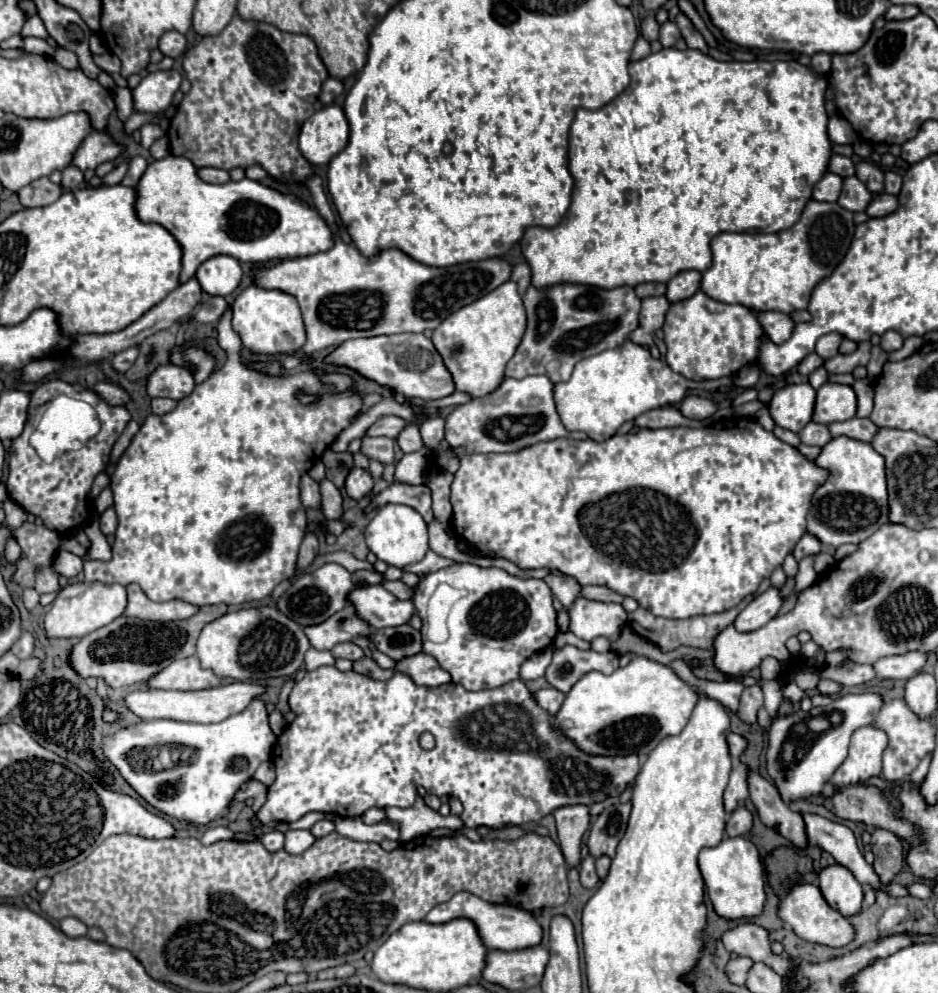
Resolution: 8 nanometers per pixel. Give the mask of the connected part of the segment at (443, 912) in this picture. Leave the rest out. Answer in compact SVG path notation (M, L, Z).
M462 891L462 893L456 893L450 901L442 903L442 905L436 905L424 921L428 923L446 923L450 919L456 919L456 917L466 917L466 919L472 919L478 927L478 933L484 941L484 945L488 949L528 949L528 947L534 947L534 945L540 945L542 941L542 935L544 935L544 929L542 925L536 921L536 917L526 911L526 909L518 909L518 907L512 907L512 905L490 905L488 901L482 901L478 895L470 893L470 891Z

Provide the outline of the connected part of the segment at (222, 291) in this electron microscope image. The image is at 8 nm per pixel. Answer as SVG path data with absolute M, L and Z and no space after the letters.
M218 255L218 257L206 259L198 267L196 279L206 293L224 297L238 287L240 279L242 279L242 269L234 257Z

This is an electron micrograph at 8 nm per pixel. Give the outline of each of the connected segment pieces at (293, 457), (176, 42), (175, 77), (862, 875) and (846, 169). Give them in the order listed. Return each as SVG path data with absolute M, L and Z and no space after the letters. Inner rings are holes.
M226 309L220 325L218 325L218 345L228 353L228 361L222 369L214 371L204 383L196 385L194 391L184 397L178 407L166 415L148 415L142 423L140 431L132 437L128 449L122 453L114 473L110 475L110 489L114 493L114 509L118 513L118 529L114 533L114 545L112 545L112 559L110 561L94 561L84 565L84 581L100 581L100 583L138 583L146 597L152 601L172 601L180 599L192 605L212 605L212 603L226 603L226 605L242 605L250 601L260 601L268 597L278 583L288 579L296 569L296 555L298 547L302 543L302 537L306 533L306 509L300 503L300 477L306 473L316 461L320 461L322 453L336 441L336 437L352 425L352 421L362 413L362 395L354 392L334 393L329 385L320 382L314 373L306 371L296 375L284 375L284 377L266 377L264 373L254 373L254 369L246 369L246 365L240 363L240 337L232 331L230 325L232 311ZM303 392L316 394L317 400L311 405L301 404L294 394Z
M168 31L168 33L164 33L160 37L158 49L162 51L162 55L176 59L186 51L186 37L182 33L178 33L178 31Z
M174 69L148 73L132 91L134 109L140 113L154 113L156 117L160 117L162 111L170 107L172 97L180 87L180 81L182 75Z
M802 813L802 819L806 821L806 837L810 837L810 845L818 845L822 851L830 853L836 863L848 867L862 885L884 889L872 865L868 865L858 851L856 837L850 827L810 813Z
M832 155L830 165L828 165L828 171L830 171L830 173L836 173L836 175L840 175L840 177L850 177L850 175L854 175L854 163L852 163L850 157Z

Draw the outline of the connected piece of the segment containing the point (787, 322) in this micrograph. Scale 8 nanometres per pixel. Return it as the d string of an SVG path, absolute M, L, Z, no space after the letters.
M768 311L768 313L760 313L758 315L764 331L768 333L770 341L776 345L782 345L784 341L788 341L792 337L794 331L794 321L790 315L786 313L778 313L778 311Z

